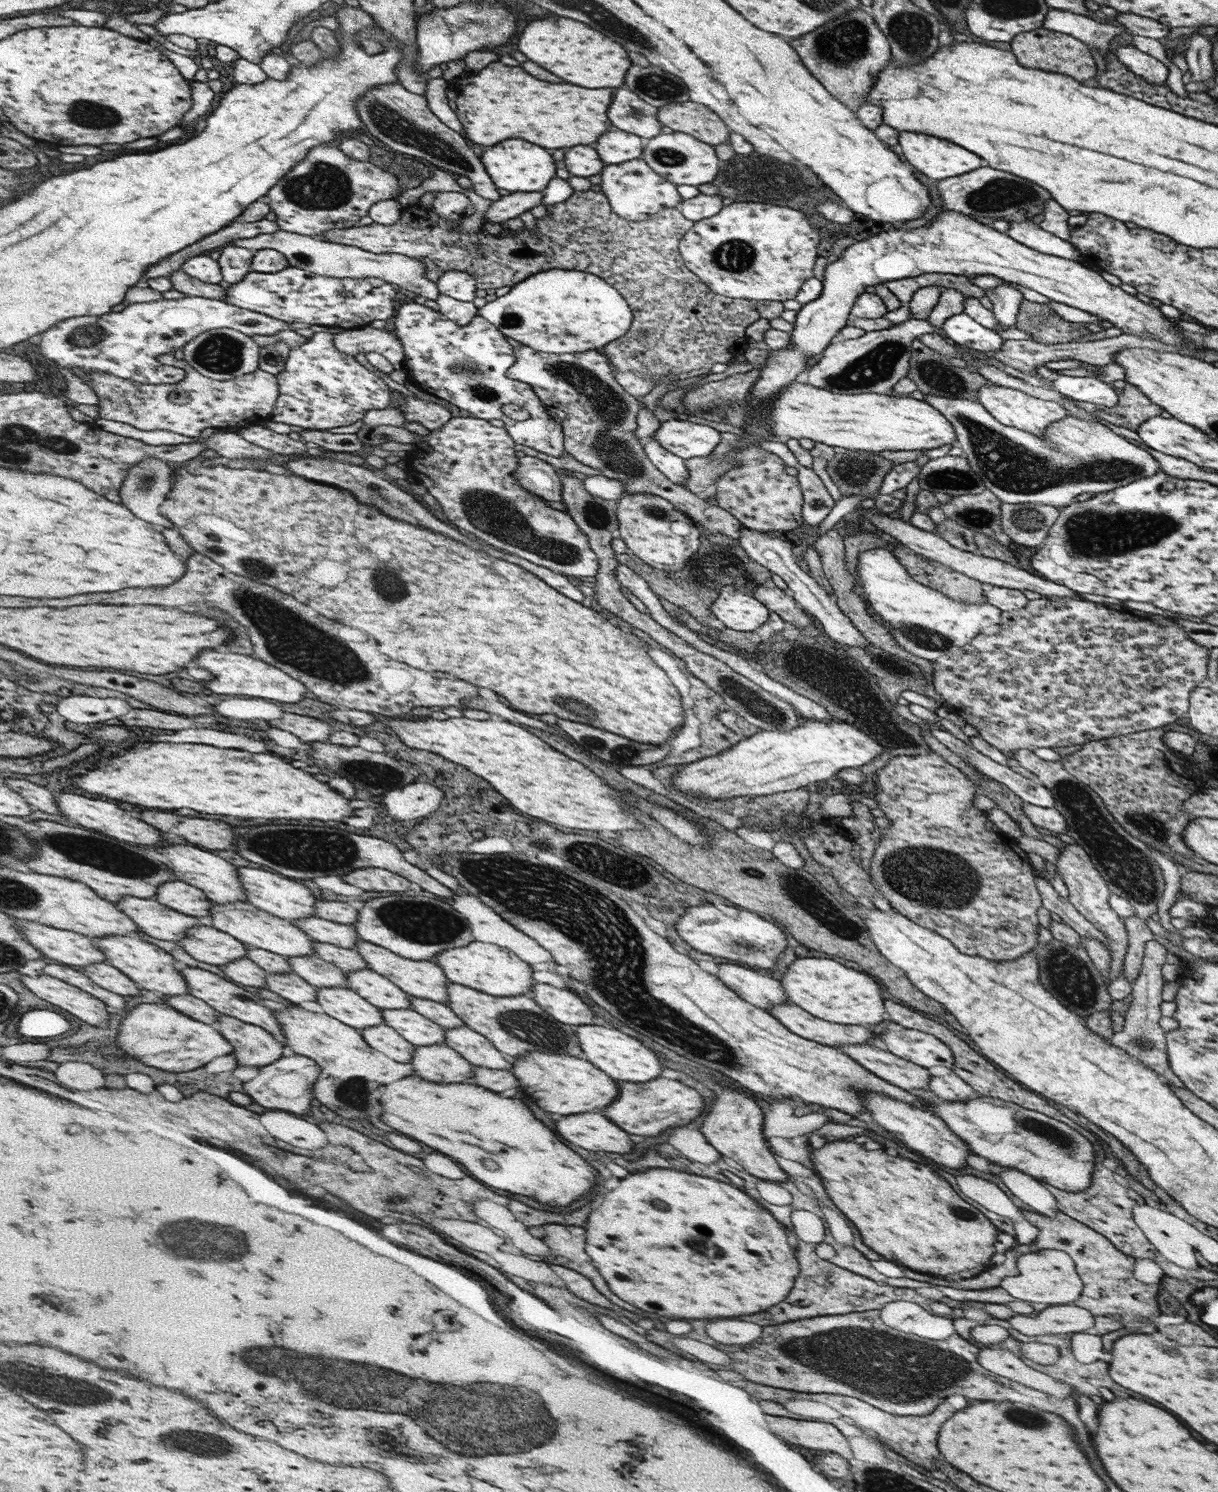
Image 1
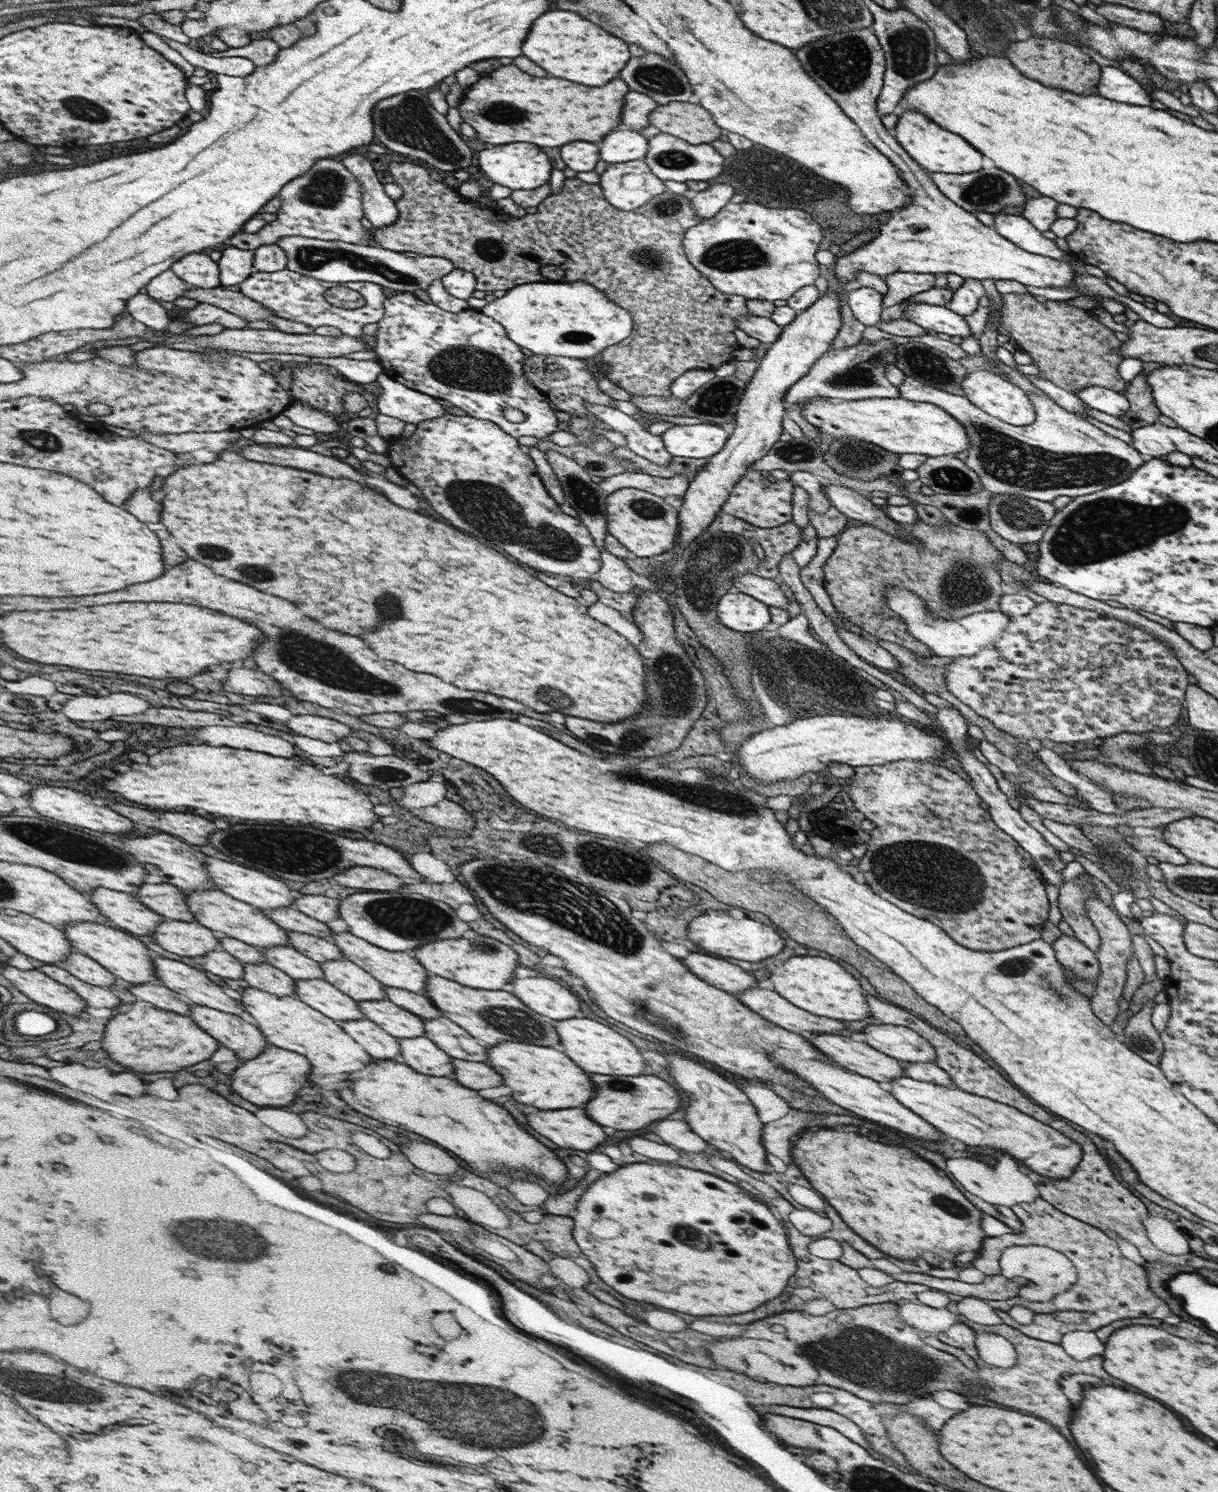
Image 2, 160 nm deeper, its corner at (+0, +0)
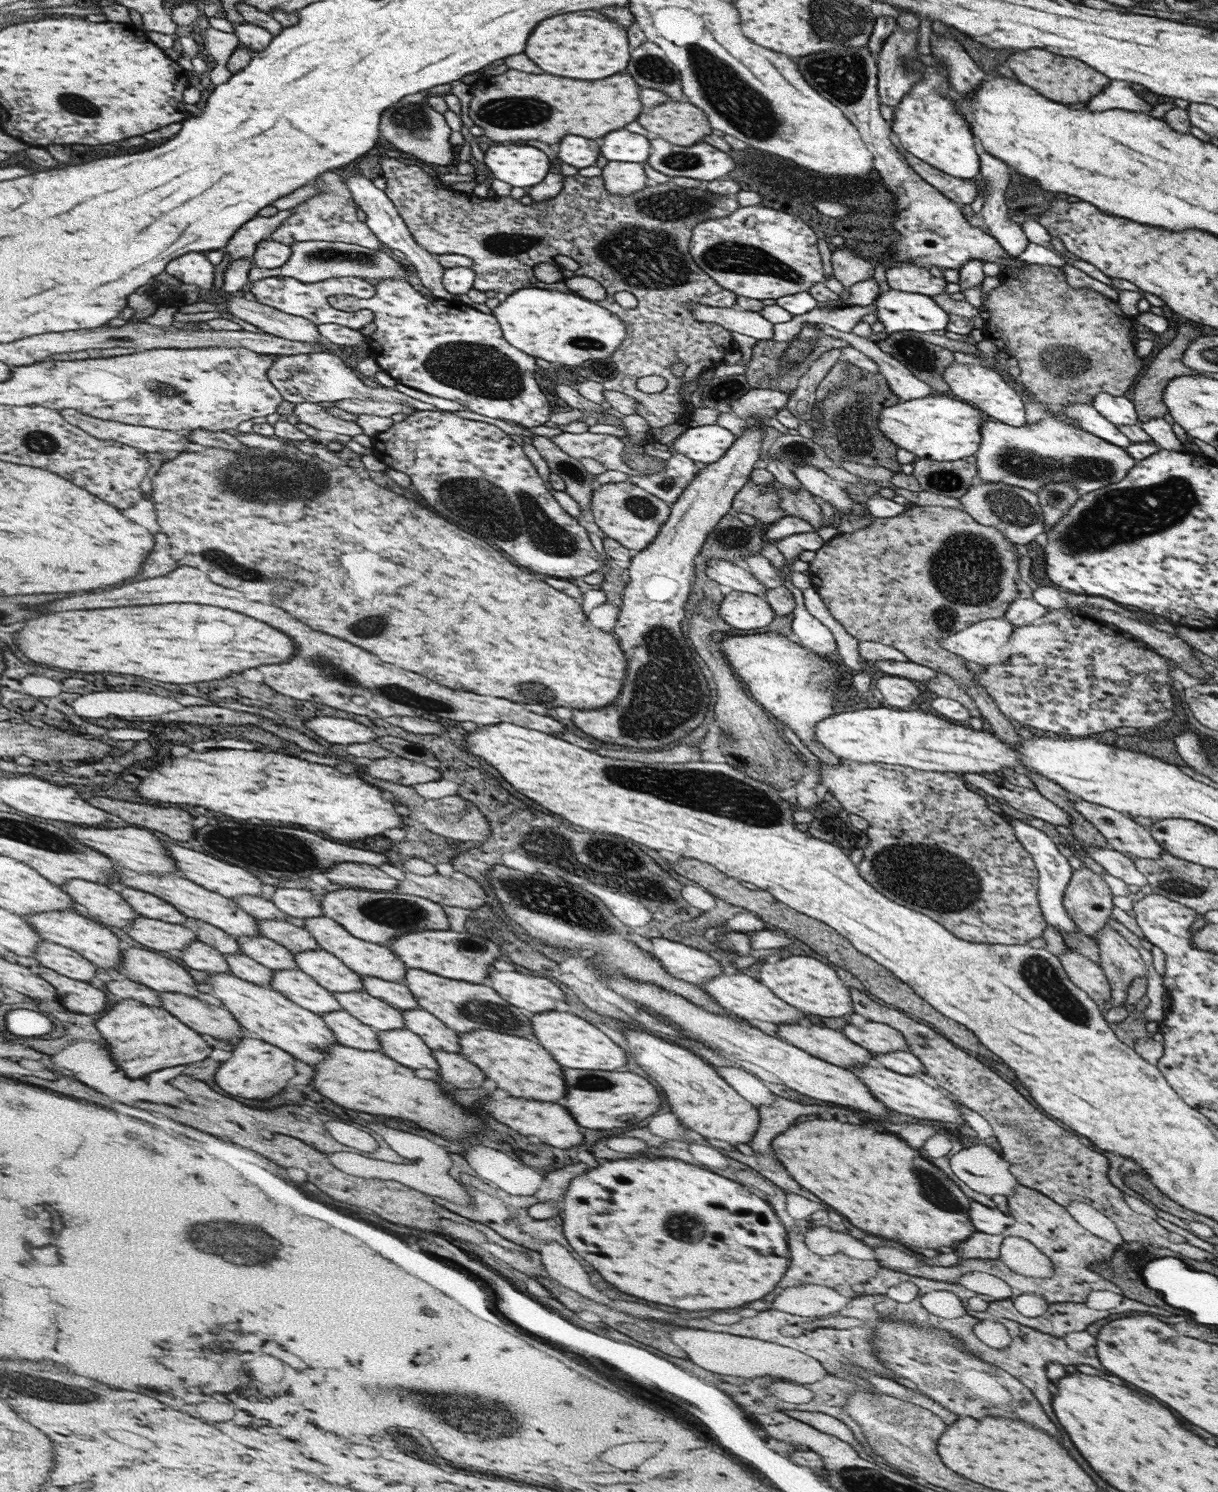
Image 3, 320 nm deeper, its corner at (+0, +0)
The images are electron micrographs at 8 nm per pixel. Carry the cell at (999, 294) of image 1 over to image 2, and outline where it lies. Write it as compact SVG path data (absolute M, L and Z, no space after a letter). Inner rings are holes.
M984 278L981 282L986 294L990 294L993 298L995 305L990 313L994 315L994 322L998 323L996 325L988 323L985 326L979 341L981 356L966 354L964 358L958 360L958 363L964 366L968 373L984 369L990 371L992 366L996 365L1003 372L1002 378L1026 391L1035 405L1035 421L1031 425L1018 427L1002 422L987 411L980 410L964 395L953 395L938 390L910 375L905 376L898 387L899 397L941 406L967 428L971 448L968 449L966 466L980 478L983 490L993 495L1018 494L1024 498L1052 502L1058 496L1070 496L1074 499L1124 482L1147 459L1128 443L1107 434L1086 419L1064 410L1026 375L997 358L995 348L999 346L996 336L1000 332L998 326L1001 325L999 310L1003 307L1002 294L996 291L993 278Z

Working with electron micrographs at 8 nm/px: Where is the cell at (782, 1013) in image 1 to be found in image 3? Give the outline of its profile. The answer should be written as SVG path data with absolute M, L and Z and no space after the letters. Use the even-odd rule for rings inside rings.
M720 973L718 976L712 977L710 980L701 982L698 985L716 1000L716 1003L722 1009L728 1010L731 1014L735 1014L735 1016L745 1020L763 1020L764 1022L772 1022L772 1024L777 1025L782 1023L805 1023L808 1021L808 1018L805 1018L806 1013L794 1006L790 1006L790 1004L778 998L760 981L746 974Z

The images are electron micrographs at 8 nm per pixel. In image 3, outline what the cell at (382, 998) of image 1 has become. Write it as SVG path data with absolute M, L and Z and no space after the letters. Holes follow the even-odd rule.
M308 950L294 955L298 969L311 975L320 986L332 993L363 990L362 976L326 950Z

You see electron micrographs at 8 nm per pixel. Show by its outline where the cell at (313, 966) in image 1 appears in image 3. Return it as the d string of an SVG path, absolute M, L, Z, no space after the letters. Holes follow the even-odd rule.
M248 935L236 938L240 951L262 966L276 970L300 970L295 963L294 954L284 946L265 938L264 935Z

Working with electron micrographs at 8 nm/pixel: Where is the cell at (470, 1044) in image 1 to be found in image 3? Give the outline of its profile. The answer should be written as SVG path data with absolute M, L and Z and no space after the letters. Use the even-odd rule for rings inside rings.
M424 1009L403 1010L406 1028L417 1034L430 1048L459 1053L459 1033Z

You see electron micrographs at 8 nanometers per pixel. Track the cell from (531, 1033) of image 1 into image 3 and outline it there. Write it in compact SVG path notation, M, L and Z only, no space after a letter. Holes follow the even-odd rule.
M408 968L405 985L417 998L420 1009L428 1011L458 1033L467 1033L471 1030L493 1030L497 1033L535 1040L530 1014L506 1002L488 984L452 980L424 970Z

